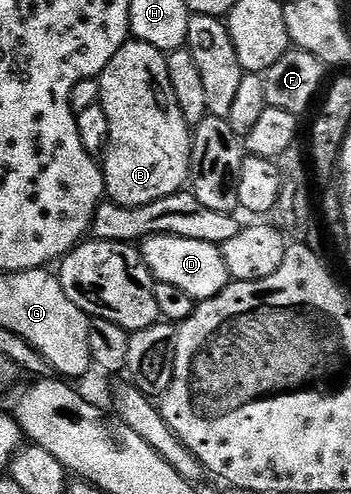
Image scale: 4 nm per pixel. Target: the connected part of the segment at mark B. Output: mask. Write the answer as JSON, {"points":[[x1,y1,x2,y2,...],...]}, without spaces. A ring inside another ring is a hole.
{"points":[[131,38,113,54,97,78,99,103,109,118,109,142,101,160,103,187,110,203,145,206,184,191,191,174,192,129,173,94,167,56]]}

